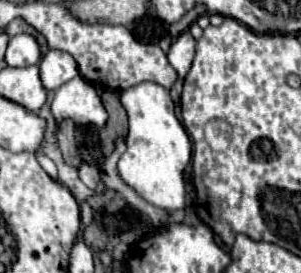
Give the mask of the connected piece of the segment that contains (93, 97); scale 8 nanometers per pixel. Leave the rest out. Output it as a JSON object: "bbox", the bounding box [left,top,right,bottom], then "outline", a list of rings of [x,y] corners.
{"bbox":[51,77,107,129],"outline":[[[75,77],[57,89],[51,111],[57,121],[71,117],[81,127],[101,129],[107,121],[101,97],[83,77]]]}

